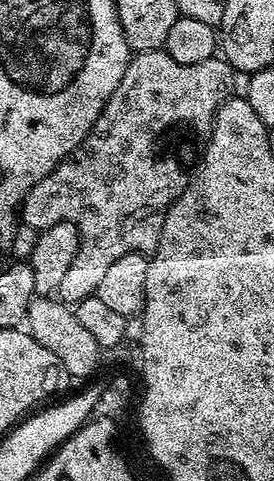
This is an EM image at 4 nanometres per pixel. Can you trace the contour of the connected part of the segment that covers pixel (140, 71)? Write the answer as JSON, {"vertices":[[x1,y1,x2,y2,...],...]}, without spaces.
{"vertices":[[166,50,134,53,131,59,127,61,127,69,117,86,117,90,113,90,109,102,101,110,97,122,89,130,87,137,52,172,45,174,45,178,41,178,41,182,37,182,37,186,33,186,29,190,29,194,25,194,21,205,22,223,32,226,46,226,68,220,73,222,79,231,77,258,73,258,73,266,69,266,69,270,65,274,65,279,61,281,57,293,58,299,62,300,64,304,74,306,85,298,94,296,97,286,101,286,101,278,109,271,109,266,113,266,113,262,117,262,117,258,125,258,125,254,130,252,150,254,155,251,155,247,157,247,161,238,161,226,165,222,165,214,170,210,171,203,187,189,187,182,192,175,193,165,200,155,201,145,210,136,211,128,215,124,217,110,232,95,232,75,231,65,222,58,197,62,197,66,185,66,181,62,173,62,173,58,169,58]]}

